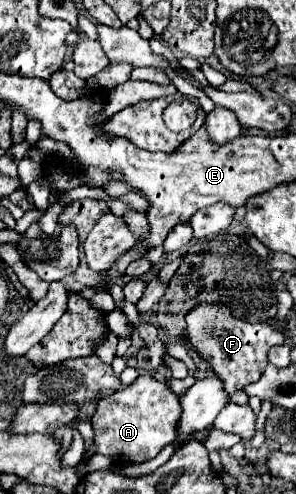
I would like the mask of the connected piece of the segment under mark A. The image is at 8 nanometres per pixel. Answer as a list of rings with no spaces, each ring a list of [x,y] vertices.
[[[141,371],[135,383],[99,401],[91,421],[95,431],[95,451],[107,455],[115,463],[145,463],[175,439],[179,417],[179,397],[169,391],[165,383],[155,381],[151,373]]]

